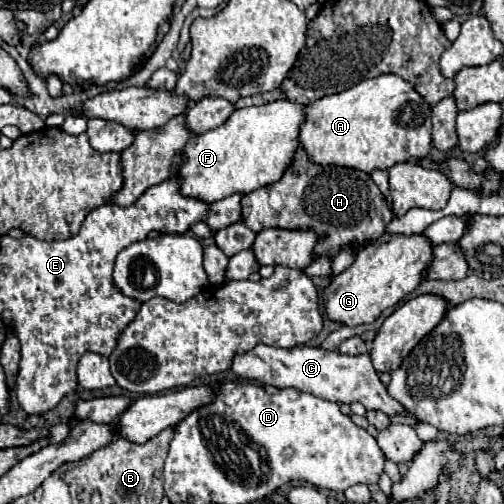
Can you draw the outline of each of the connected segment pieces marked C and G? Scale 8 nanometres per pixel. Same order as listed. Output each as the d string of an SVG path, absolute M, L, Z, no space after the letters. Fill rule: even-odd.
M258 344L256 348L252 348L250 352L242 354L242 356L236 356L234 362L232 362L232 372L242 378L242 380L258 380L262 384L270 384L270 386L276 386L276 388L286 388L286 386L294 386L298 390L310 390L314 392L314 396L318 394L320 398L326 398L326 400L334 400L338 404L352 404L352 402L362 402L368 410L382 410L384 414L388 416L396 416L396 414L402 414L402 416L412 416L412 412L408 412L398 400L394 400L388 392L386 392L386 386L380 384L380 378L376 374L376 370L372 368L372 362L370 362L370 356L368 354L362 354L362 356L344 356L340 352L328 352L324 348L310 348L310 346L296 346L296 348L272 348L272 346L266 346L266 344Z
M384 232L378 240L366 244L352 266L340 276L332 278L324 290L324 308L330 320L346 326L358 326L374 322L386 308L396 306L404 296L418 288L432 262L432 244L424 234L388 234Z

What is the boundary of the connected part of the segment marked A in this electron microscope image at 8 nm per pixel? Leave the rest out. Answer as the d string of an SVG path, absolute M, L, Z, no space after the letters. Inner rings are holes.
M382 74L370 80L362 80L360 84L338 92L330 96L322 96L316 102L310 102L304 106L304 122L298 132L300 148L308 154L308 160L320 166L344 166L344 168L356 168L362 172L372 170L388 170L398 162L412 162L426 158L432 148L430 140L430 104L414 92L414 86L400 76L394 74Z

